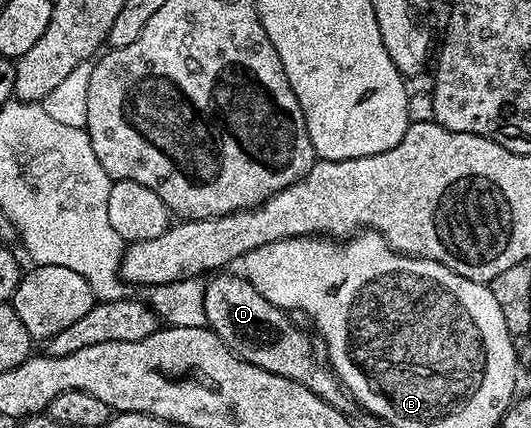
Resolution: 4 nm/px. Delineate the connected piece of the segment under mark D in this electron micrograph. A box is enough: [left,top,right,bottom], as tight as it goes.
[204,274,354,412]

